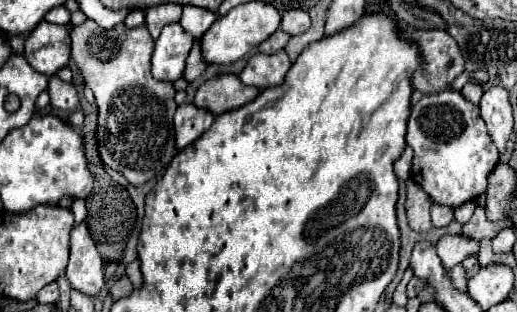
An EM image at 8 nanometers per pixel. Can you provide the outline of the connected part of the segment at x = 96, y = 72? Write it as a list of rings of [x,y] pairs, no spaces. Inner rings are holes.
[[[85,21],[81,25],[71,27],[71,57],[83,73],[85,83],[95,93],[95,105],[99,111],[95,139],[99,145],[99,157],[105,167],[115,169],[133,185],[143,185],[147,181],[159,179],[171,159],[175,157],[175,131],[173,131],[173,115],[177,103],[173,99],[175,87],[171,83],[163,83],[151,75],[151,53],[155,41],[151,39],[147,27],[127,27],[119,25],[111,31],[103,31],[95,21]]]

